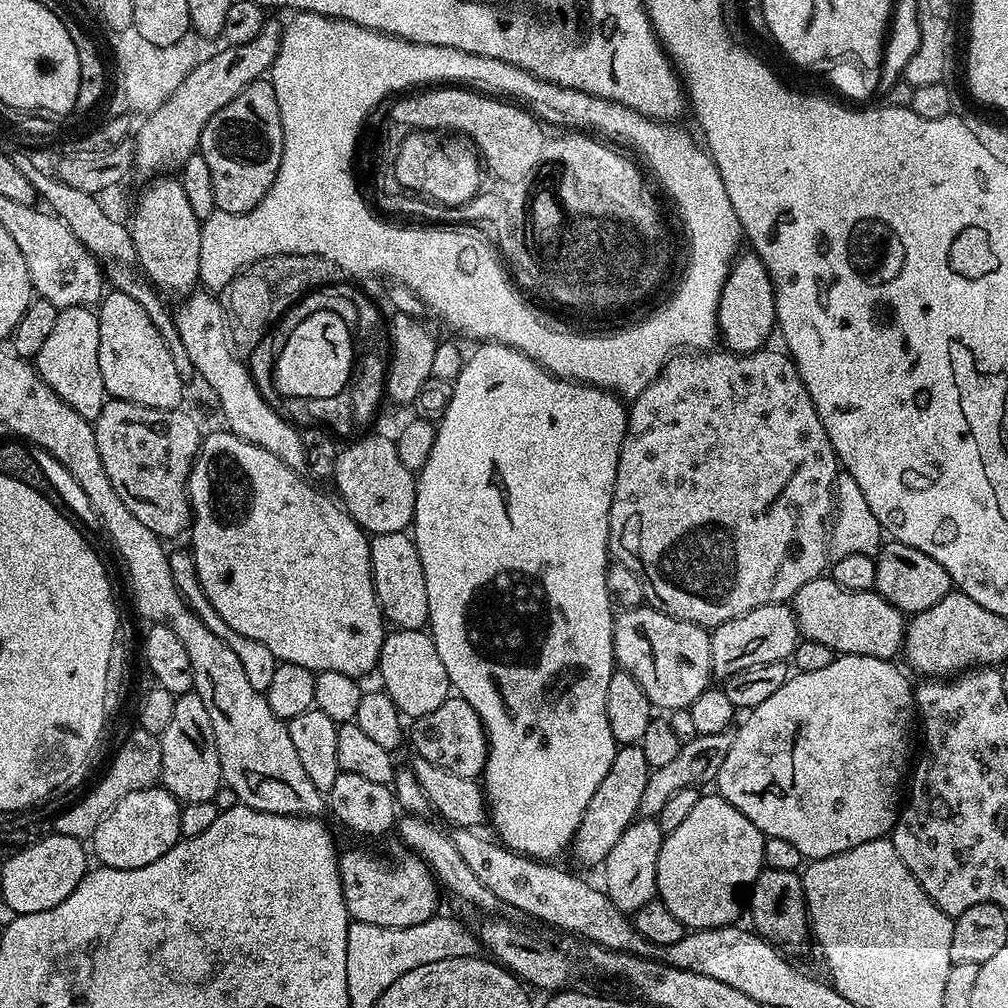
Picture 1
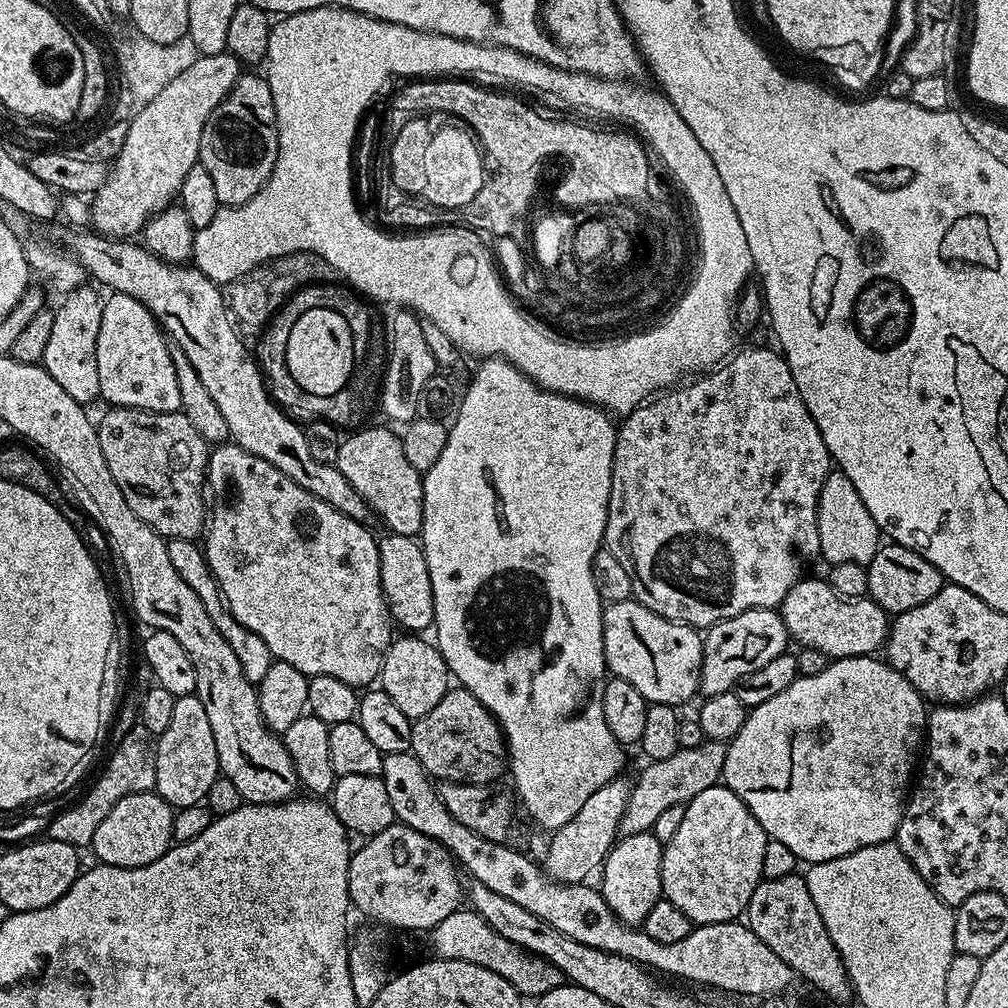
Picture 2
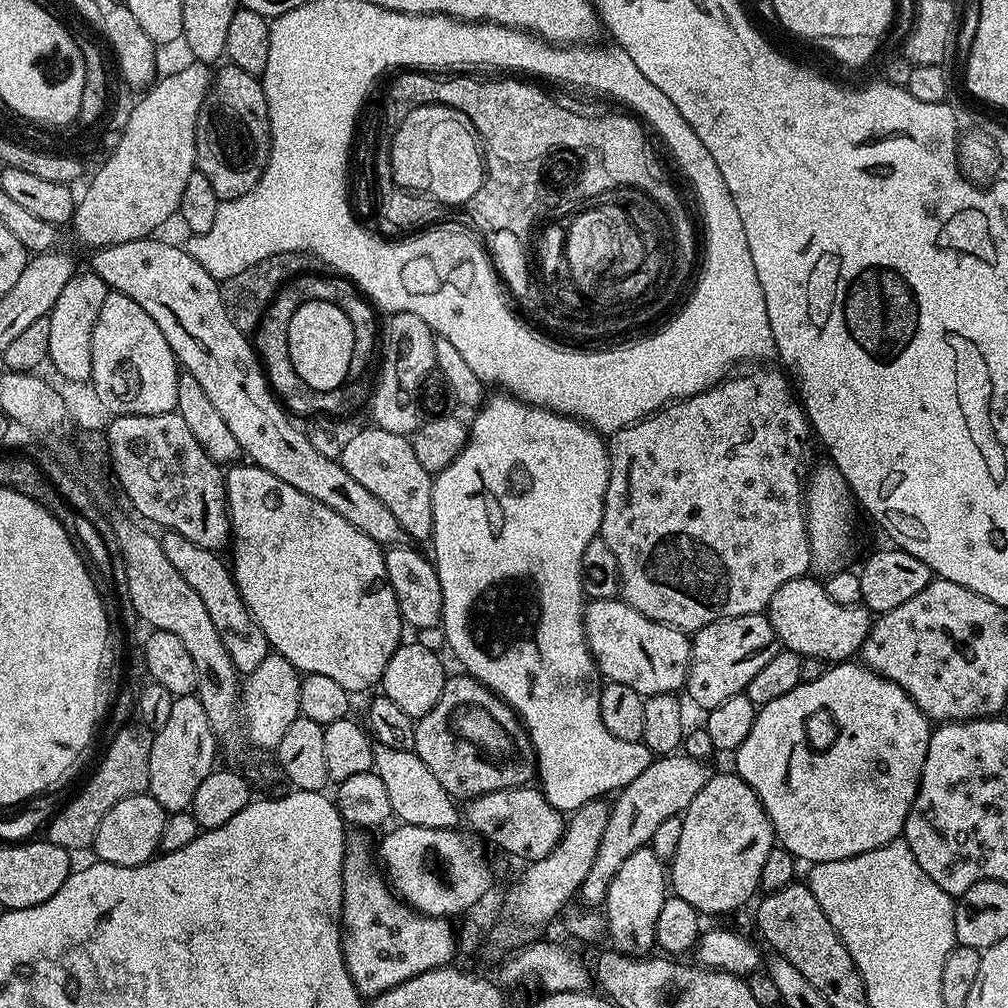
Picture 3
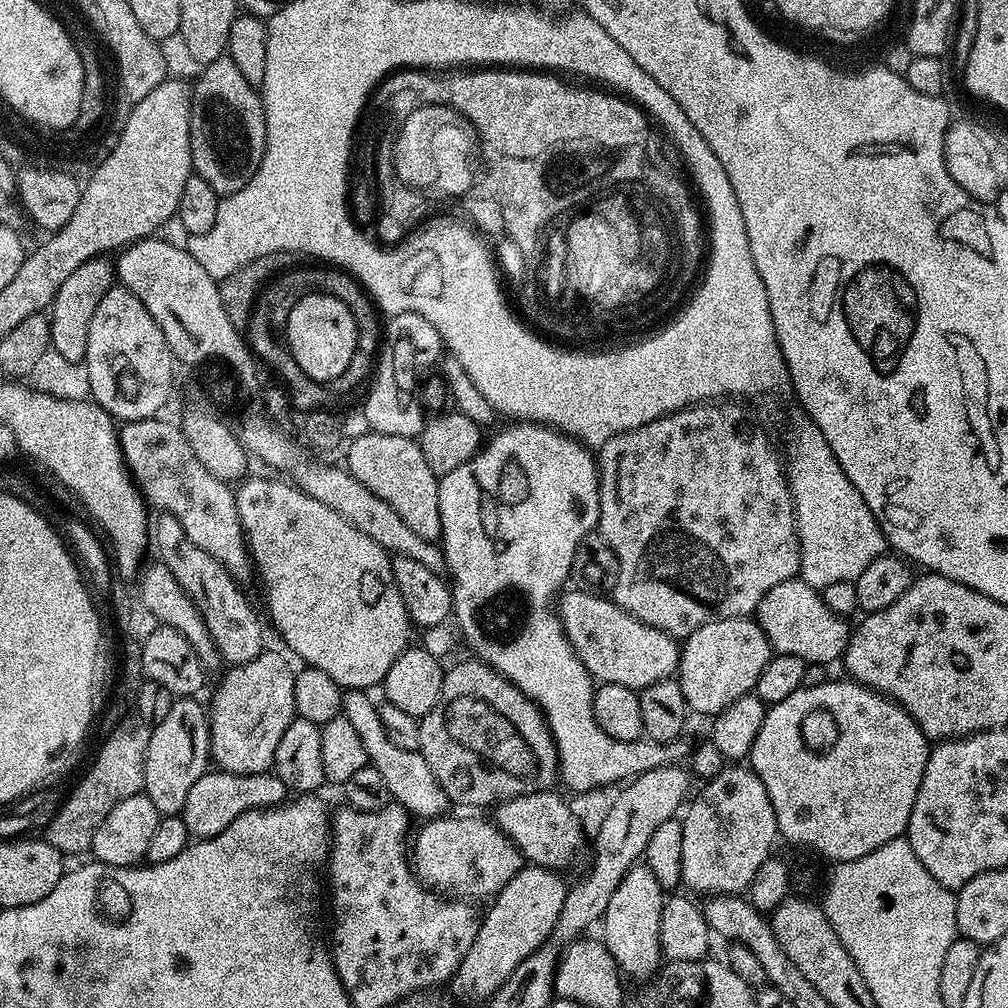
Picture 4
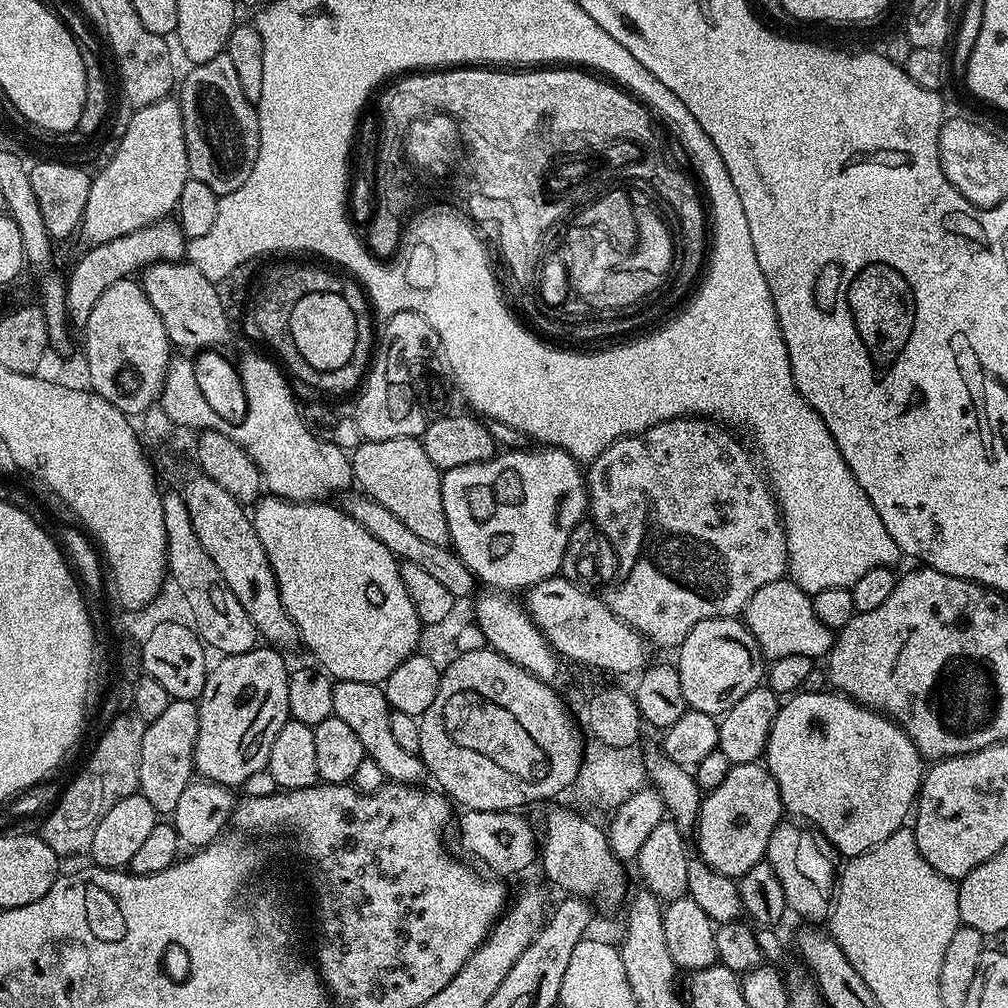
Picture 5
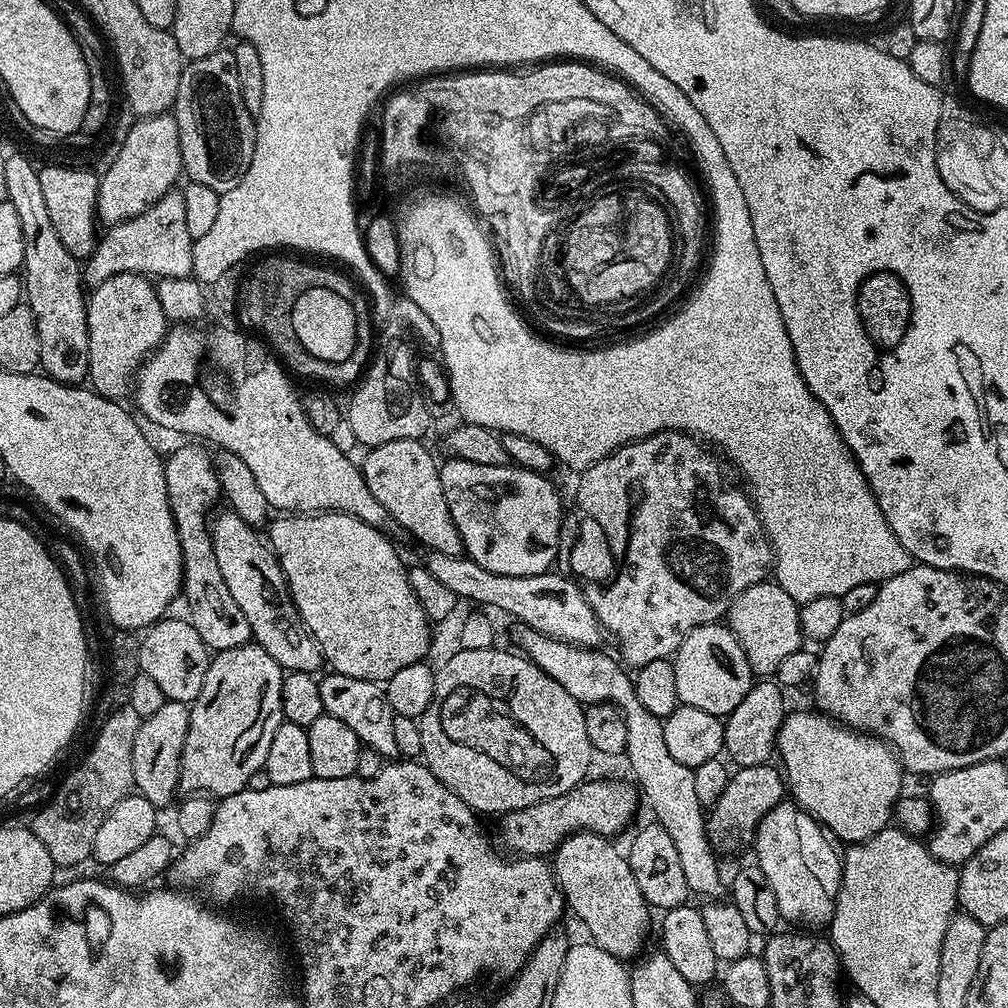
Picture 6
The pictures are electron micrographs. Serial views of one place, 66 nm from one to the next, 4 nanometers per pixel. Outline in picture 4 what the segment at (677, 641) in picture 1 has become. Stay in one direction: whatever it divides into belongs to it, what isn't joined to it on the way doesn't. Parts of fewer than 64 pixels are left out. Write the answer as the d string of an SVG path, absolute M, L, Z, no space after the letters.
M565 591L559 597L560 624L572 643L572 649L576 651L576 657L584 663L593 681L643 690L654 682L669 679L679 669L682 648L667 632L635 620L630 613L623 612L603 595L571 591Z

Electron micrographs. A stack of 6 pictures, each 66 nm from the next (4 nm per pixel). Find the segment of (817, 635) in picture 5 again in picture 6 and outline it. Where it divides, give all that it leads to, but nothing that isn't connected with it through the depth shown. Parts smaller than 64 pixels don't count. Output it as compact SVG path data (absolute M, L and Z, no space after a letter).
M761 582L739 592L728 607L726 624L744 647L753 673L760 678L771 677L782 658L794 654L802 646L800 609L796 600L775 582Z

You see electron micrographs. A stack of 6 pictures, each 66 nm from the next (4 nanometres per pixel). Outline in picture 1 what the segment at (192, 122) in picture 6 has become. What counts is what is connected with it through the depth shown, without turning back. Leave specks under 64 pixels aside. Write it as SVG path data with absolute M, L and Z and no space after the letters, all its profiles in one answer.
M271 79L247 84L206 126L200 135L198 155L206 158L214 178L214 202L221 212L249 212L270 190L282 162L284 127Z

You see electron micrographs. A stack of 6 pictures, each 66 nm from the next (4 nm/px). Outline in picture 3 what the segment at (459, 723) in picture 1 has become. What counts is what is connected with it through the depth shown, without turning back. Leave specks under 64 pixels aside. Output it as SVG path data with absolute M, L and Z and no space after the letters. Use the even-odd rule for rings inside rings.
M449 675L445 679L444 689L438 702L425 716L421 716L415 721L416 746L414 751L416 756L422 758L422 762L426 762L426 766L430 766L430 774L434 774L434 778L438 778L438 782L442 782L442 786L453 798L461 798L460 796L471 798L487 792L497 792L503 788L518 788L527 785L531 781L528 779L531 776L533 779L534 776L534 753L520 717L506 701L493 694L485 684L479 684L473 676L459 675ZM460 700L468 700L468 702L460 702ZM464 708L470 710L464 716L472 716L474 720L478 720L486 714L486 718L500 730L500 734L508 734L502 728L504 724L506 724L506 728L508 726L512 728L512 736L518 736L518 748L524 756L524 762L520 768L518 768L518 760L514 758L512 750L498 750L492 746L484 746L480 742L460 740L460 734L464 738L468 738L468 734L458 732L458 728L454 726L454 718ZM506 710L510 711L506 712ZM520 742L522 742L522 746L520 746Z

